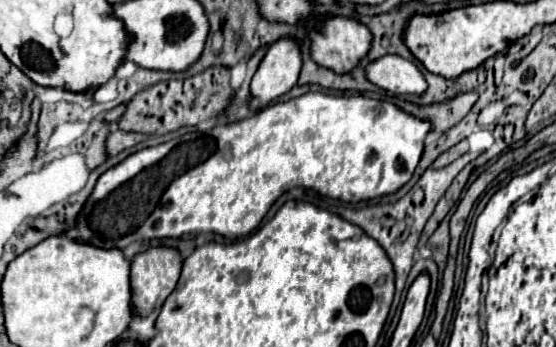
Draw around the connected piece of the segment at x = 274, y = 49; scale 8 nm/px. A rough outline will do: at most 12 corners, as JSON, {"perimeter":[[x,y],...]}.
{"perimeter":[[281,37],[269,47],[251,81],[265,105],[297,83],[299,41]]}

